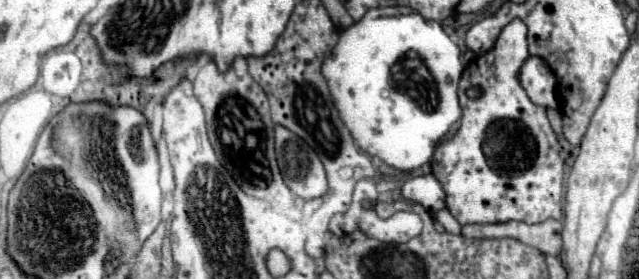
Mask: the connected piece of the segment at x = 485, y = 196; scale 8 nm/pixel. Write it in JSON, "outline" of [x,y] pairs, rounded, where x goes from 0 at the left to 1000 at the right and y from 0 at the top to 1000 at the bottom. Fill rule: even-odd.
{"outline":[[[814,68],[795,82],[773,176],[757,197],[748,197],[723,262],[717,348],[723,376],[720,455],[710,491],[692,505],[685,520],[673,599],[676,627],[689,649],[698,685],[698,742],[717,785],[717,799],[792,799],[792,792],[817,792],[826,806],[848,799],[854,785],[879,785],[879,713],[883,713],[883,577],[876,570],[876,513],[867,491],[861,434],[854,419],[854,391],[833,376],[823,326],[811,290],[814,240],[826,204],[823,154],[823,90]],[[739,305],[751,305],[754,341],[748,355],[732,355],[729,319]]]}

